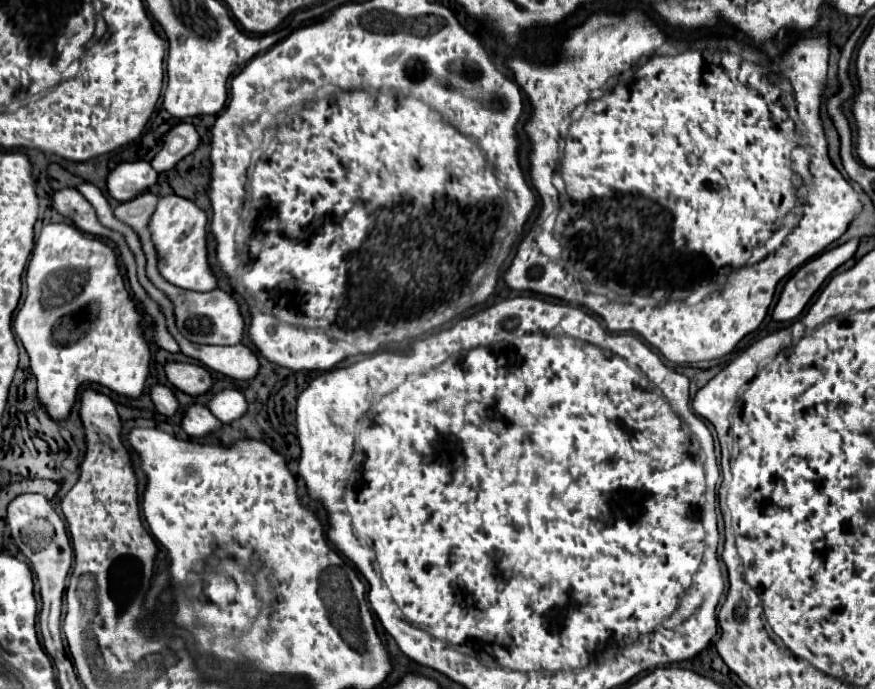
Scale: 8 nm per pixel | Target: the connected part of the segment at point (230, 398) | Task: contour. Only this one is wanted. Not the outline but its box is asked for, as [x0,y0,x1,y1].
[207,388,247,424]

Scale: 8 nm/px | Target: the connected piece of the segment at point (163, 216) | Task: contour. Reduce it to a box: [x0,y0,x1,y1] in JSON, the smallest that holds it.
[149,196,217,292]

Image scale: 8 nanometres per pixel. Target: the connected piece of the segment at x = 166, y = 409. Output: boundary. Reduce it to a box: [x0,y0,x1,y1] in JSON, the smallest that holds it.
[149,384,177,416]

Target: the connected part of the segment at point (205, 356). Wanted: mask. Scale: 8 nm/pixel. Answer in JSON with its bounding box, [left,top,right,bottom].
[167,326,259,380]

